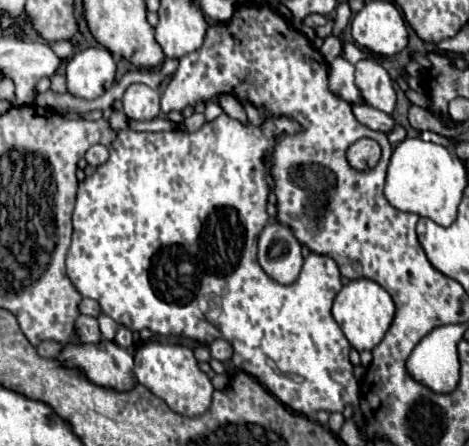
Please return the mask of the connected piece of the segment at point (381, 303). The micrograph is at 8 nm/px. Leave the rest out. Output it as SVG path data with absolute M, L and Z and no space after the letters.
M365 278L351 280L349 284L345 284L333 300L333 318L343 330L349 344L359 352L373 350L383 340L393 316L395 316L395 306L391 296L377 282L371 282Z

